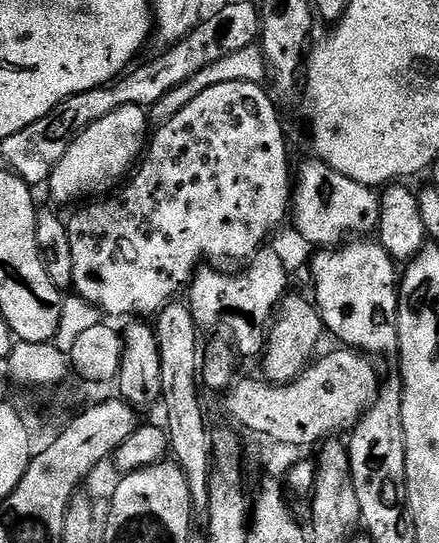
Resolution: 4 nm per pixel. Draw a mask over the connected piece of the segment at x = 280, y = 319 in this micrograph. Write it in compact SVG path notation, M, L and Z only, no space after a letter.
M286 294L277 308L269 333L265 337L264 352L259 359L262 371L260 374L271 383L290 383L300 377L305 368L314 362L321 335L326 334L325 323L316 306L310 300L308 303L303 296L293 294Z

